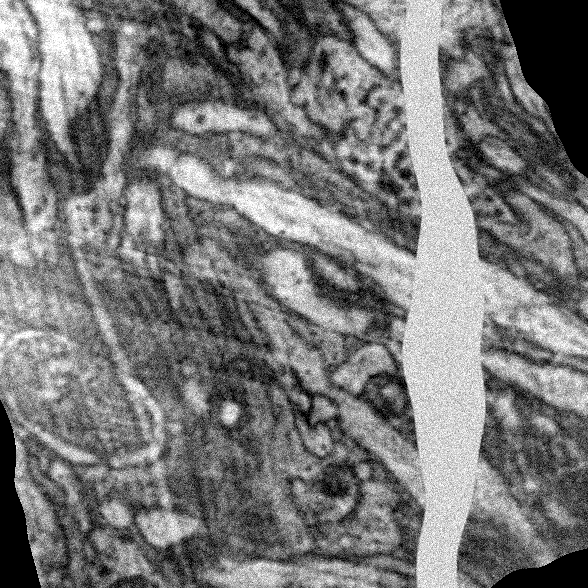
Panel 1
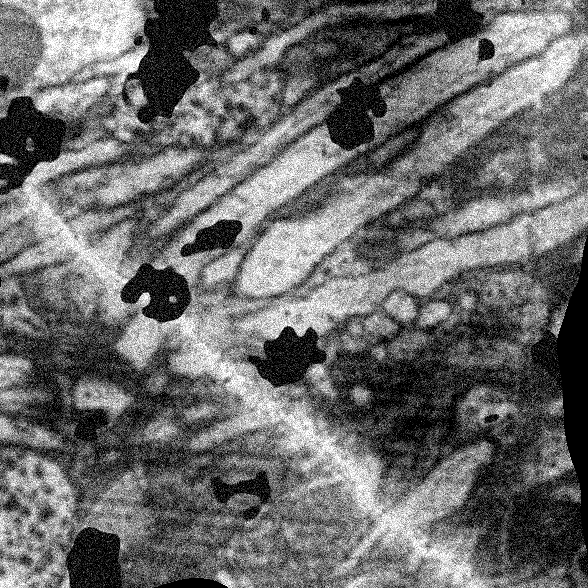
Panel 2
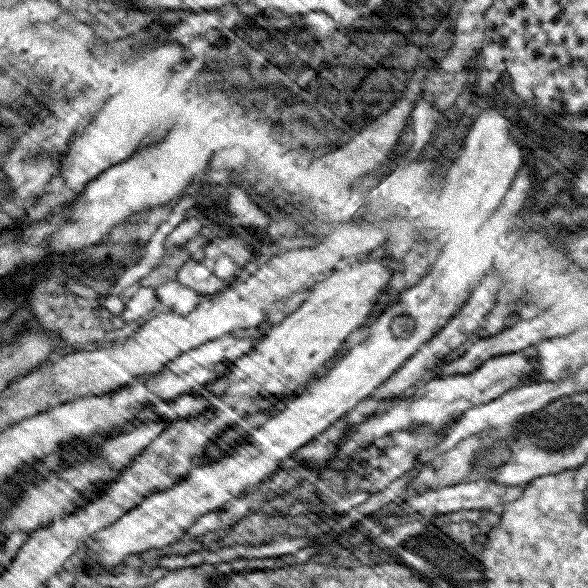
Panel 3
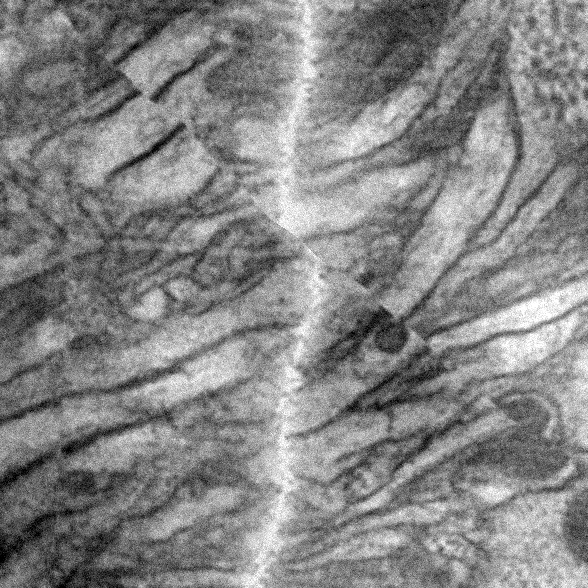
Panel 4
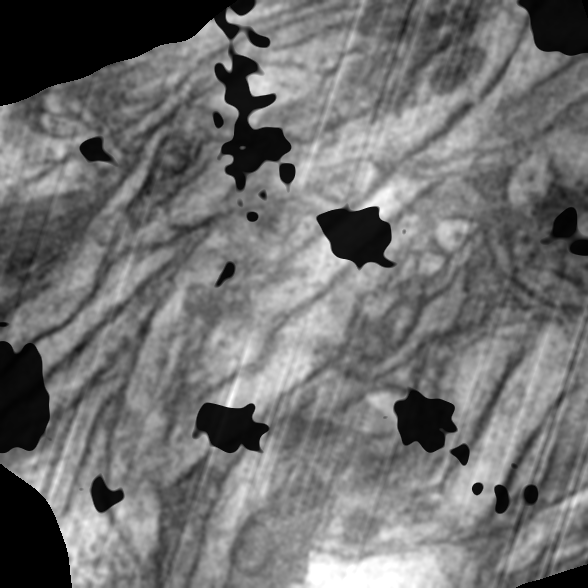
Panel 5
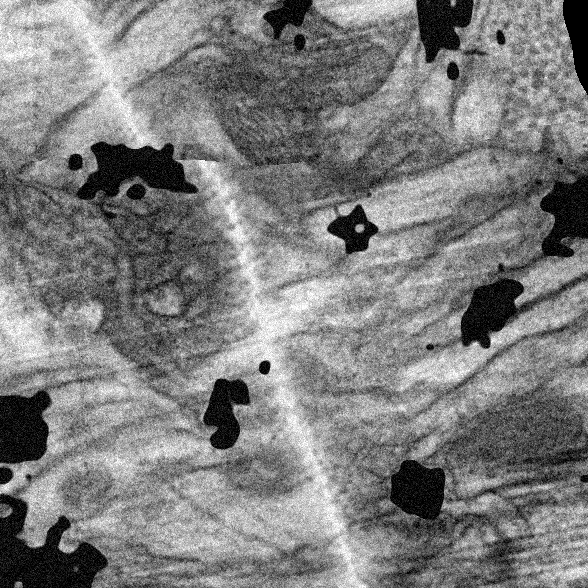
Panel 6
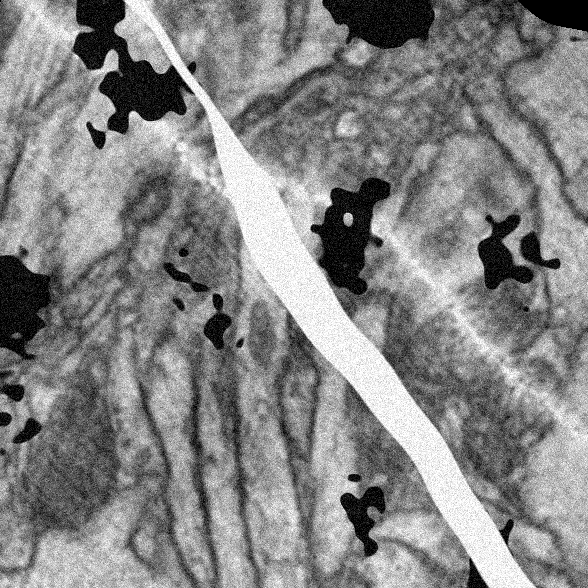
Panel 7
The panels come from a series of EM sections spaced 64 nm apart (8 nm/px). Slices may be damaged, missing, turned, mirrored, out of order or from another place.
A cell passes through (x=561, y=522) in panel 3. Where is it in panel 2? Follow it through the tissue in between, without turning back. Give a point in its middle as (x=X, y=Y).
(x=27, y=16)

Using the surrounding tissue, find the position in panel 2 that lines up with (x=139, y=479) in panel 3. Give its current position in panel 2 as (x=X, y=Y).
(x=479, y=108)

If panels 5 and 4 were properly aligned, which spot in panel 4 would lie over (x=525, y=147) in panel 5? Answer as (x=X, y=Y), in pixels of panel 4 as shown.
(x=50, y=362)

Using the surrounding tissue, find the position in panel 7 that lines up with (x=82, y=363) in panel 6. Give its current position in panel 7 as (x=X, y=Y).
(x=304, y=36)

